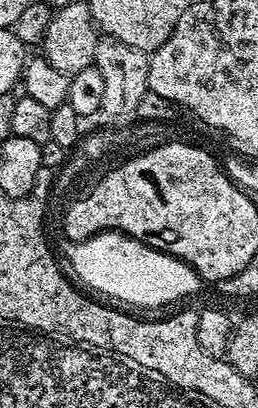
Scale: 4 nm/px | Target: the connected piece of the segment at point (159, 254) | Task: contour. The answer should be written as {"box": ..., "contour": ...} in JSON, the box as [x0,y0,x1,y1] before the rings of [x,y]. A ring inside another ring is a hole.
{"box":[68,231,202,307],"contour":[[[104,231],[100,234],[92,236],[92,238],[85,239],[82,242],[73,243],[69,246],[70,253],[68,261],[75,273],[75,275],[88,287],[114,299],[118,299],[124,303],[128,303],[130,307],[162,307],[174,305],[174,302],[184,299],[196,292],[202,286],[202,280],[195,273],[195,271],[182,259],[178,259],[173,255],[167,254],[165,251],[157,251],[153,247],[148,246],[146,243],[138,242],[130,235],[125,235],[122,232]]]}

